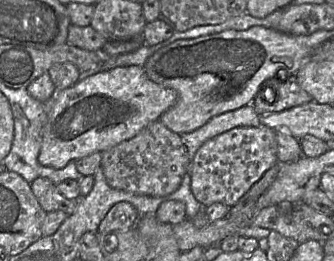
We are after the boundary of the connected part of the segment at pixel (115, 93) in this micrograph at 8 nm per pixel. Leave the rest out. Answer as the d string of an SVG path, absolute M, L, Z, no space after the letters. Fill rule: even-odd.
M130 65L130 66L119 66L115 68L110 68L106 70L99 71L95 74L87 76L82 80L79 80L74 86L67 88L63 91L56 92L54 94L54 105L49 112L47 121L42 129L42 140L41 148L38 155L38 162L43 166L49 166L54 169L61 169L65 167L69 161L77 160L86 157L94 152L104 152L123 141L129 140L136 136L141 130L143 130L148 124L153 121L157 121L160 116L171 108L178 100L178 94L174 89L164 87L158 83L152 81L147 75L142 66Z

